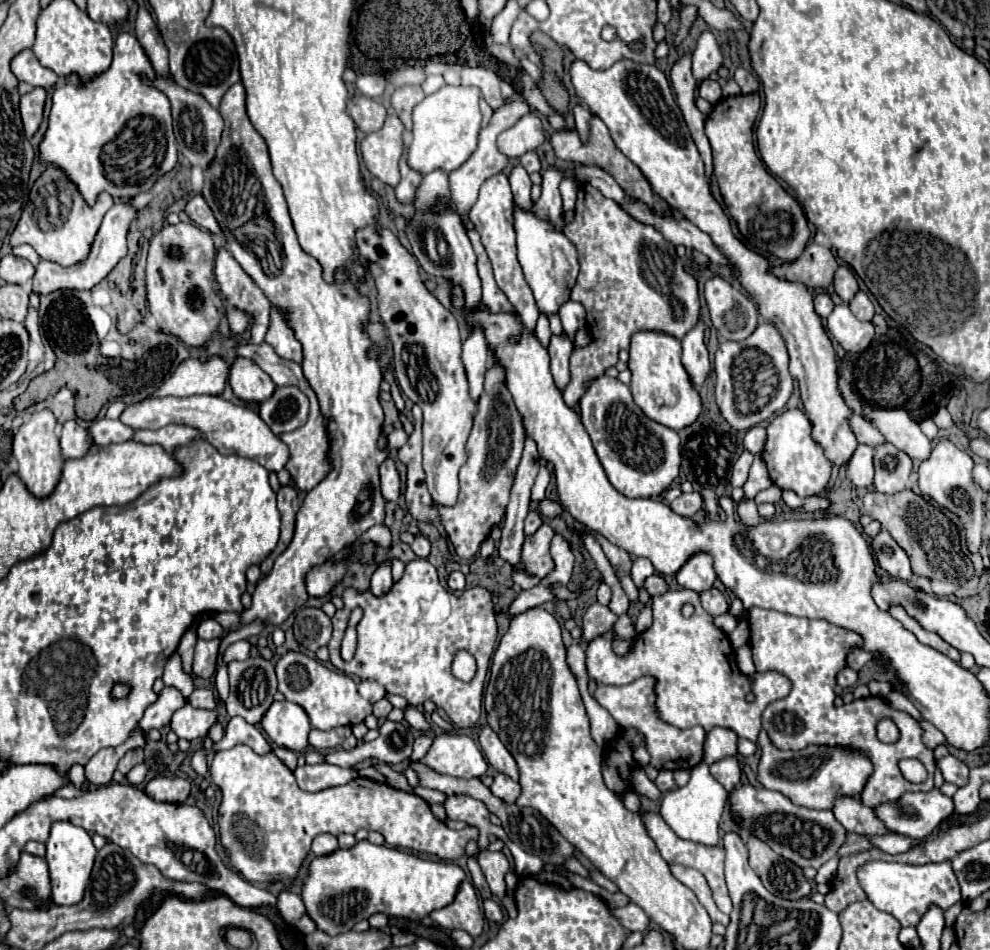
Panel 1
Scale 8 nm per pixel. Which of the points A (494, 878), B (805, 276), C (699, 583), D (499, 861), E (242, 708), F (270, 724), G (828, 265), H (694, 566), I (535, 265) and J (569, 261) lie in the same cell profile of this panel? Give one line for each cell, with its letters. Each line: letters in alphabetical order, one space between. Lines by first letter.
A D
B G
C H
E
F
I J

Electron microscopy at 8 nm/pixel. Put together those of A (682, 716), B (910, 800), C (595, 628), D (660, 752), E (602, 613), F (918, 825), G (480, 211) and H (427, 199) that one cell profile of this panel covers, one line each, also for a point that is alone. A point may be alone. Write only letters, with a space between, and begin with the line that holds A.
A
B F
C E
D
G
H

